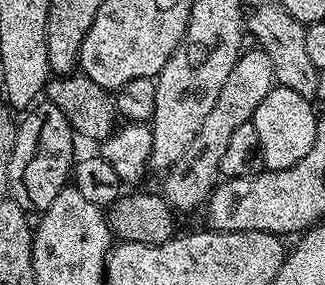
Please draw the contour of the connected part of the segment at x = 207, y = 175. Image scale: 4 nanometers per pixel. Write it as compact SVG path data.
M258 47L252 49L252 51L245 50L236 61L234 70L230 71L226 85L222 87L221 94L214 103L213 110L206 115L206 120L195 135L186 155L165 174L162 196L175 212L192 211L199 206L201 208L207 202L209 194L219 182L223 154L235 129L252 120L259 103L262 103L262 99L274 87L275 77L269 56Z

